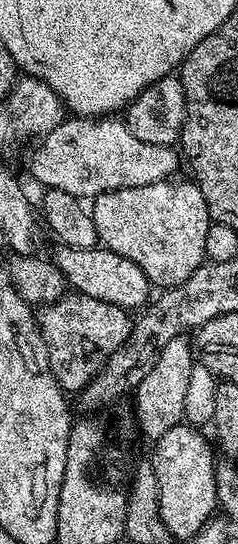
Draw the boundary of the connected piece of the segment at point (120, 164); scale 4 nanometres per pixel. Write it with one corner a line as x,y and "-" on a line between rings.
65,118
61,126
57,126
36,144
39,145
31,156
32,178
37,183
43,184
44,189
65,190
65,194
73,194
80,198
94,198
100,196
102,192
161,182
174,177
178,173
175,171
179,168
179,160
181,164
180,153
174,147
141,142
141,138
133,138
126,123
119,118

